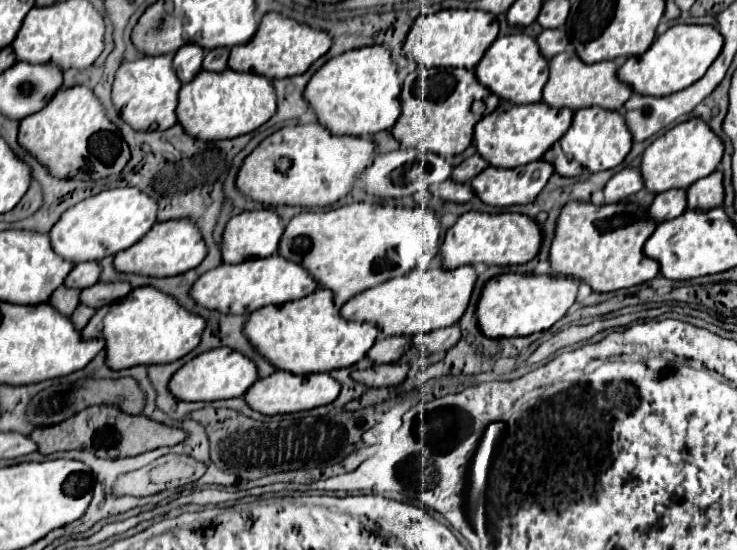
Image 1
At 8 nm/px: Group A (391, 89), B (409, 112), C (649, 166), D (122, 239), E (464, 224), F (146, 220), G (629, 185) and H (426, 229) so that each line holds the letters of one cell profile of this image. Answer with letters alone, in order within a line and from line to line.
A
B
C
D F
E
G
H

